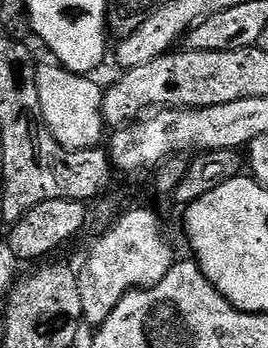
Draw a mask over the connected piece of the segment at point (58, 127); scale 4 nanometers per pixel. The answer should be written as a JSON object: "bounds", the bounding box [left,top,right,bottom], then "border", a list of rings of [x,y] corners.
{"bounds":[37,66,103,151],"border":[[[61,66],[37,69],[40,120],[50,131],[49,139],[68,151],[96,148],[103,143],[102,94],[103,85],[90,80],[89,75],[67,72]]]}

